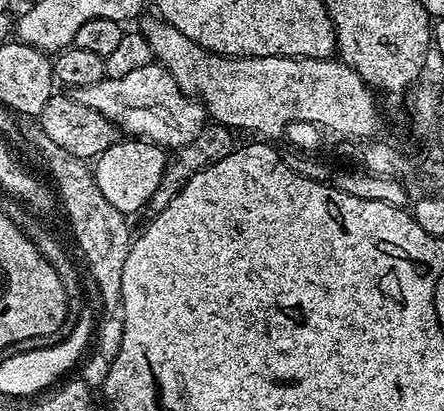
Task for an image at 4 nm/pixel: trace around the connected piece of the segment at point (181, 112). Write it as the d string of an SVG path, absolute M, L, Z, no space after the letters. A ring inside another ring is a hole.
M157 61L144 65L144 69L136 69L125 77L105 78L96 81L96 85L73 88L72 98L80 101L80 105L88 105L88 109L96 109L96 113L104 113L108 121L118 126L119 132L156 143L163 149L177 149L188 145L208 123L206 109L201 102L197 98L184 94L180 85L176 85L172 73L168 73L168 69L164 69Z

